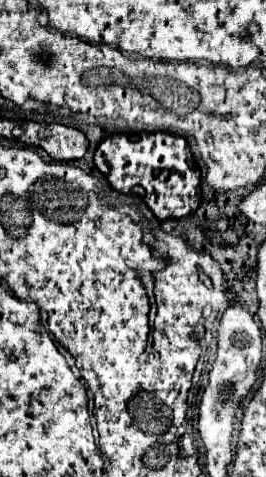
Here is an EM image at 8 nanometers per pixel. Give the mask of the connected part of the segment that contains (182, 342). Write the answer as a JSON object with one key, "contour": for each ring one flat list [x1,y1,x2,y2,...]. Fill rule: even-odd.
{"contour":[[154,228,152,232,159,240,166,241,168,255,171,257,171,262,162,269,162,276,154,274,154,297,156,297,156,305,158,305,158,317,154,321,152,337,162,337,163,339,155,340,153,349,154,347,156,349,176,349,178,347,180,351,188,351,192,355,196,353,196,359,192,361,194,363,192,371,194,371,197,361,202,355,202,347,198,345,198,339,194,335,196,327,198,325,210,327,210,329,206,329,208,333,205,333,205,336,217,335,220,313,223,315,230,305,235,304,231,304,228,297,224,297,222,271,220,271,220,265,210,255,194,251,181,237,170,235,161,229],[182,309,184,309,184,315,182,315],[194,319,198,319,198,321,194,323]]}

